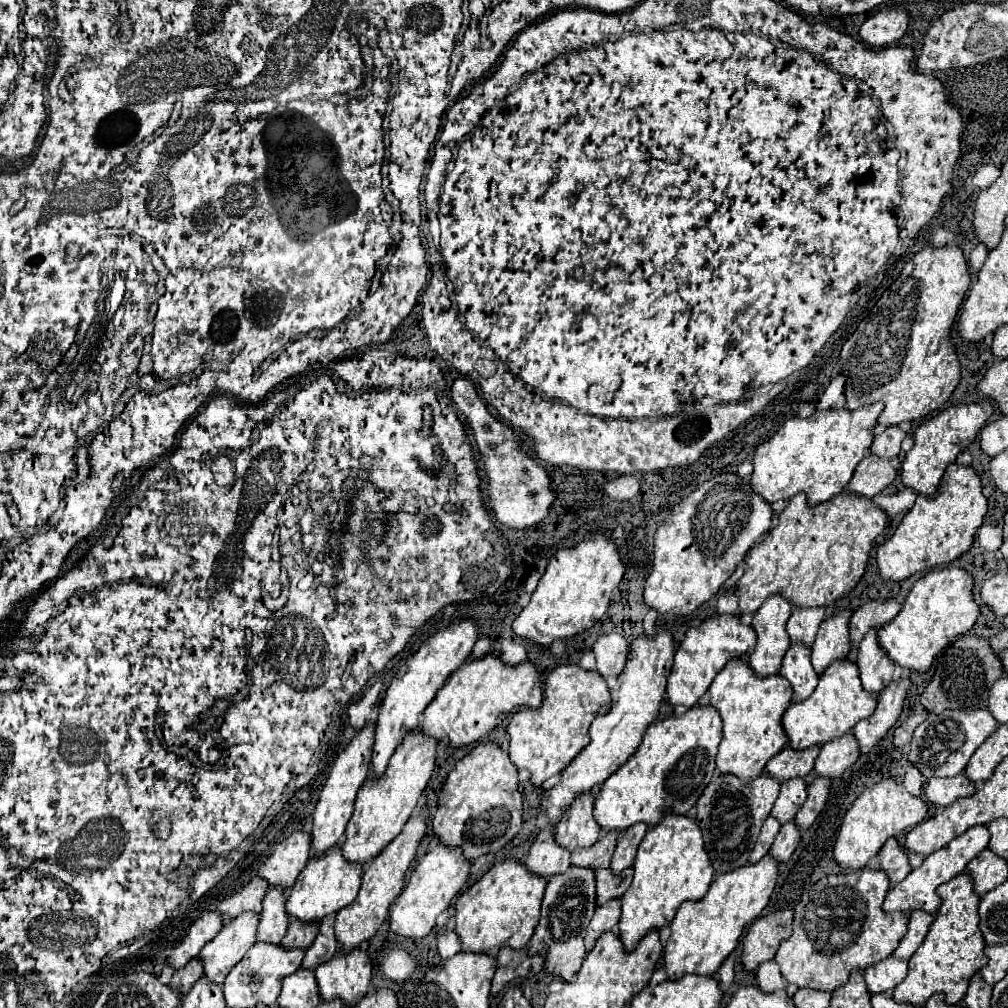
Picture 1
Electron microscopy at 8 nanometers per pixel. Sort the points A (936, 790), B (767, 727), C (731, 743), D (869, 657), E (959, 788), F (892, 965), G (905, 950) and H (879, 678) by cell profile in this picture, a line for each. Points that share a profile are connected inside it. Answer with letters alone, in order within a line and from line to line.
A E
B C
D H
F
G

